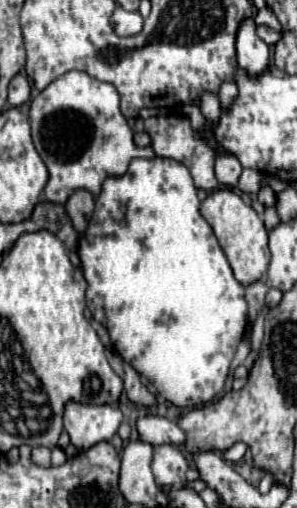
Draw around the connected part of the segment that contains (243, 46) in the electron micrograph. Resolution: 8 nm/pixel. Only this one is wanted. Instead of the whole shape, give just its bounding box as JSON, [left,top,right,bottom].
[237,20,269,78]

